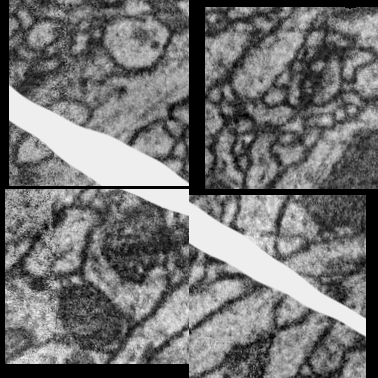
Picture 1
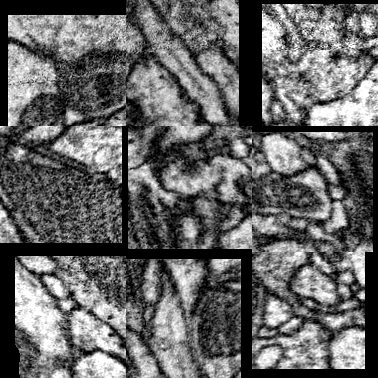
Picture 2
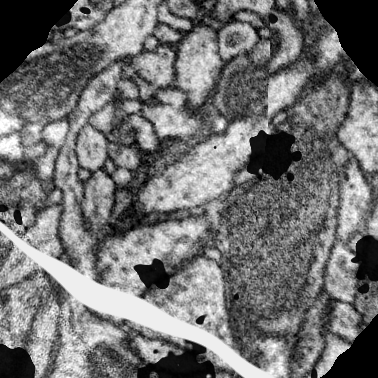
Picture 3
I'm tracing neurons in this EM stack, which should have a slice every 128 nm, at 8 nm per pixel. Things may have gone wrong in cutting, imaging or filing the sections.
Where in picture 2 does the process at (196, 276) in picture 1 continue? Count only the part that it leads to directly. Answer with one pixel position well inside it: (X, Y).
(307, 196)

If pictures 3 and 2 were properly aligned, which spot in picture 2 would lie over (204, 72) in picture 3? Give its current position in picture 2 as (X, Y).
(277, 264)

